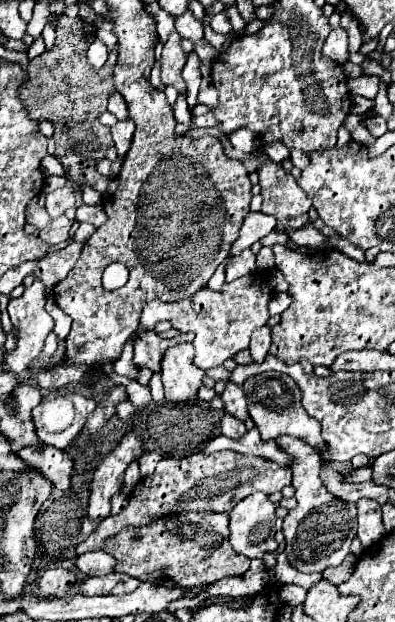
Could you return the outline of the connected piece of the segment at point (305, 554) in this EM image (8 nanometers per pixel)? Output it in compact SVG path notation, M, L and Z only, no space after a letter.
M289 435L277 437L277 445L287 455L291 455L289 465L293 467L293 487L297 491L297 507L289 511L283 523L283 535L287 541L285 553L289 555L289 563L295 569L303 573L323 573L327 567L335 567L347 557L351 541L357 537L357 505L333 497L325 489L319 479L325 461L311 445Z

